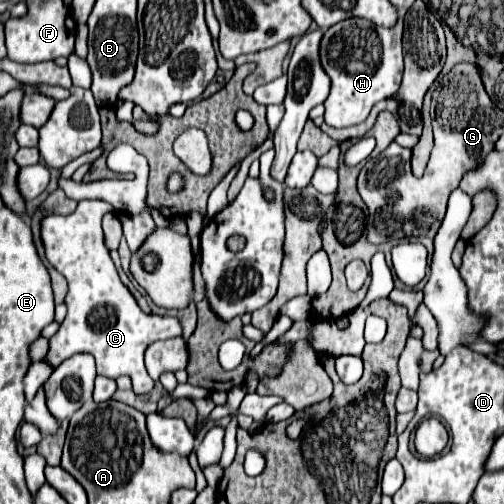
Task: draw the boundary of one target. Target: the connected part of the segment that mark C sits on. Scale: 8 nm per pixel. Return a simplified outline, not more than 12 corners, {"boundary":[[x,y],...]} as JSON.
{"boundary":[[105,201],[41,223],[47,259],[69,283],[67,317],[45,359],[91,353],[97,375],[129,375],[175,317],[141,311],[101,231]]}

